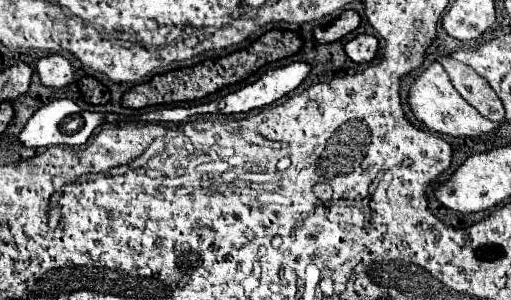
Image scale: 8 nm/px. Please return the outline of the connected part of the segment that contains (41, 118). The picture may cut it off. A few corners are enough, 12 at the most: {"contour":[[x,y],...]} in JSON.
{"contour":[[73,100],[39,108],[19,134],[27,148],[83,146],[97,112]]}

